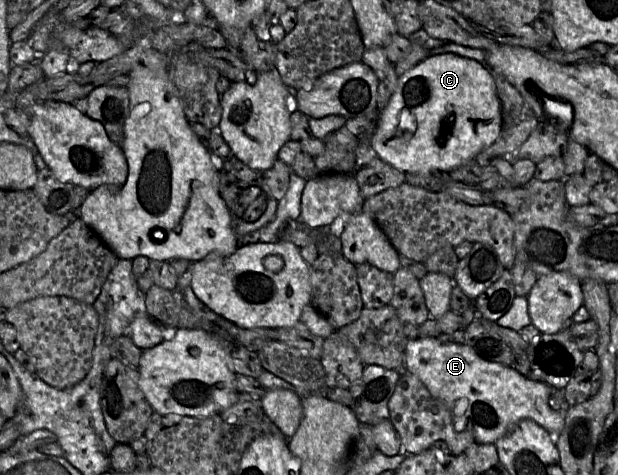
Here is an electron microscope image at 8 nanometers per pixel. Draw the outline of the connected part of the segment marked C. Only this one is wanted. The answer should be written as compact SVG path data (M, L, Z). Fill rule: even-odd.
M454 53L428 55L424 60L414 65L398 78L398 83L394 93L387 105L379 113L377 127L371 137L371 145L383 161L404 173L428 172L430 170L447 171L463 163L475 160L476 156L482 150L490 146L497 139L501 132L501 125L501 106L496 91L495 81L490 69L485 65L485 63L478 62L471 58L462 57Z

